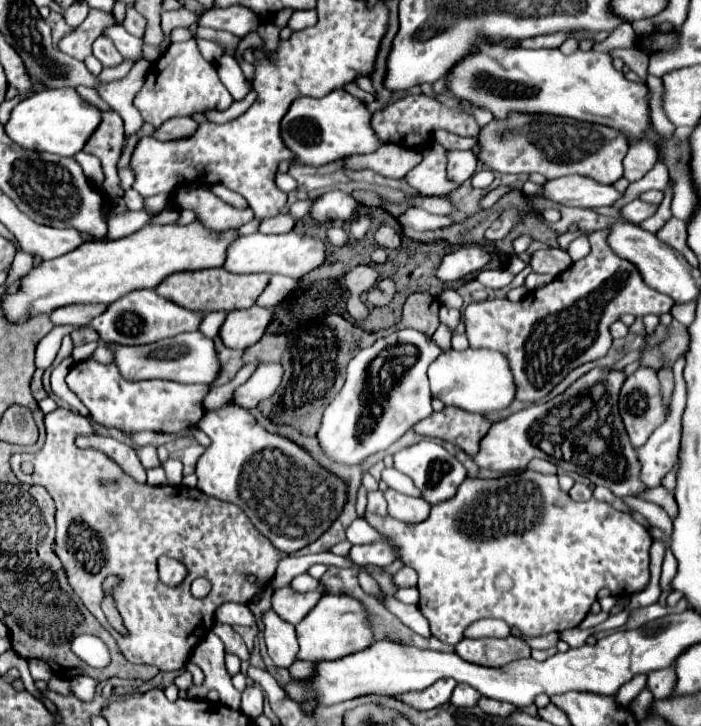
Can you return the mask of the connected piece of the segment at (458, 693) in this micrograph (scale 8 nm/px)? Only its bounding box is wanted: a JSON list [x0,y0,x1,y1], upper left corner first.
[449,683,481,707]

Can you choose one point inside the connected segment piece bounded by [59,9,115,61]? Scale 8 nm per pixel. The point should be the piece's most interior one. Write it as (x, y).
(78, 43)

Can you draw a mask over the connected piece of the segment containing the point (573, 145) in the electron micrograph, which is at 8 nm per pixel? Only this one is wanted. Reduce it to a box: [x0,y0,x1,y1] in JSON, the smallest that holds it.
[477,113,627,185]

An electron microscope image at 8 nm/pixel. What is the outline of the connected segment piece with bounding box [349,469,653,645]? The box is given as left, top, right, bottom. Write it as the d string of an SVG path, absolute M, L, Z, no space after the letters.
M517 471L513 475L505 475L505 477L499 477L499 479L475 479L475 477L467 477L455 497L451 497L449 501L441 501L437 505L431 505L431 513L425 521L421 523L403 523L403 521L397 521L389 515L381 517L381 515L375 515L375 513L365 513L365 519L369 521L369 525L373 529L379 531L381 539L379 541L373 541L369 545L363 545L363 547L353 547L353 557L349 557L351 563L355 563L357 567L367 567L367 565L377 565L377 567L385 567L385 565L391 565L397 559L403 561L403 565L407 567L413 567L419 575L419 593L421 593L421 601L419 601L419 609L421 613L425 615L425 619L429 621L431 625L431 633L433 637L437 637L439 641L447 643L447 645L457 645L457 641L463 639L463 631L467 625L471 625L473 621L477 619L483 619L483 617L495 617L495 619L503 619L507 621L509 627L517 627L523 635L529 635L529 637L539 637L539 635L547 635L547 633L561 633L565 629L573 629L577 627L585 615L589 613L591 605L597 601L597 591L607 587L613 595L633 595L633 593L639 593L647 587L649 583L649 547L653 543L649 531L637 523L631 513L623 513L623 511L617 511L613 509L609 503L603 503L603 501L597 501L597 499L589 499L589 501L573 501L567 493L563 493L559 489L559 483L557 483L557 475L543 475L543 473L535 473L535 471Z

